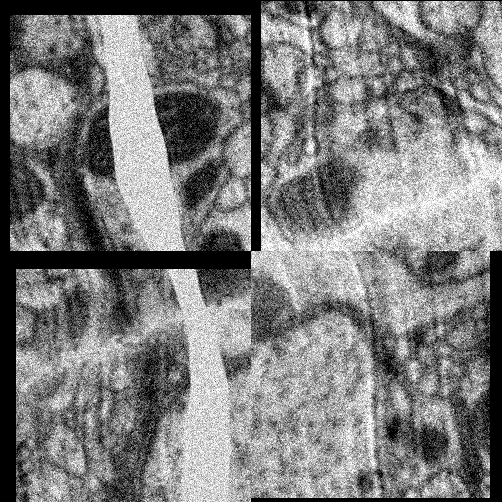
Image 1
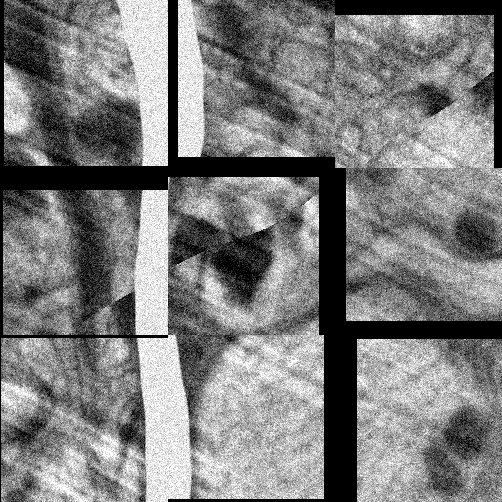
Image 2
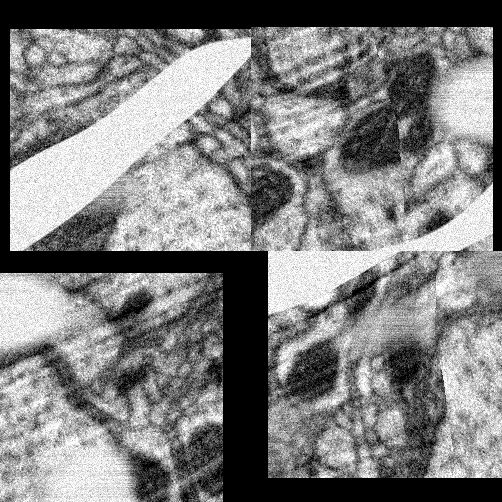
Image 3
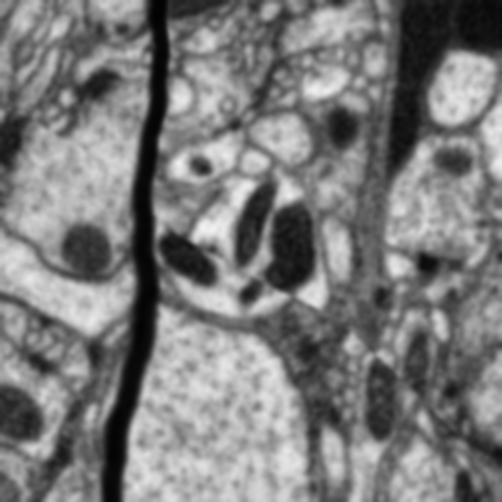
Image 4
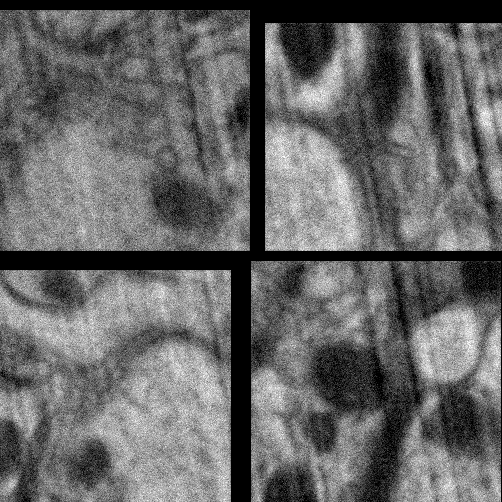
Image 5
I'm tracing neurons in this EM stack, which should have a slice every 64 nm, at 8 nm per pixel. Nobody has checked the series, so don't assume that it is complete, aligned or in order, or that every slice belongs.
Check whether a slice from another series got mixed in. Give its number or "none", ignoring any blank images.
none

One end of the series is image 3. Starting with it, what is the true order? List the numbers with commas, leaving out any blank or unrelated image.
3, 1, 5, 2, 4

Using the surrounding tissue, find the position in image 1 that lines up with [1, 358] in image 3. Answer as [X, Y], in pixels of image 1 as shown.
[296, 322]

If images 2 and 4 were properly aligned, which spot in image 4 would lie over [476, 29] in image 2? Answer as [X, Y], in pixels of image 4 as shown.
[64, 17]

